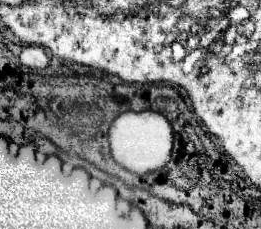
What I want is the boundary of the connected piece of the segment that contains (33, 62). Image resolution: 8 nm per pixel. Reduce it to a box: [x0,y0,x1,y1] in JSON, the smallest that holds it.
[20,47,50,71]

